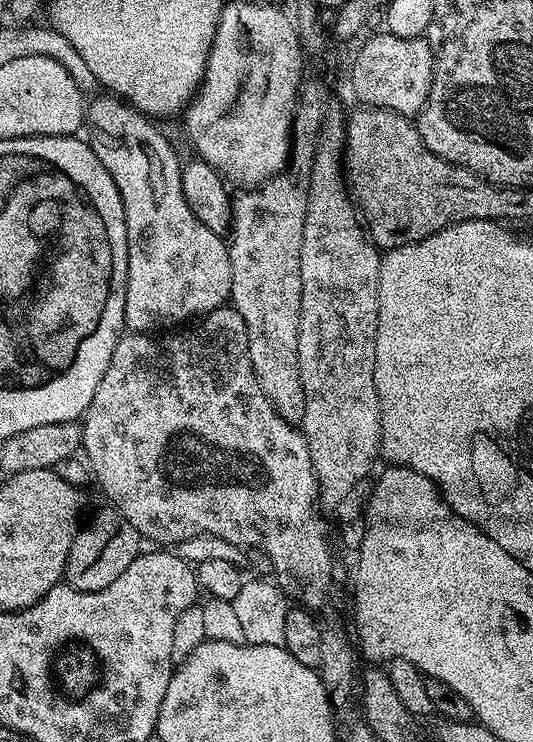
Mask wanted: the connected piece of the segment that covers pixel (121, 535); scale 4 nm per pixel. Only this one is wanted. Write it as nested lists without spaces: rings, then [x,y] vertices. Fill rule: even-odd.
[[[107,511],[98,513],[89,524],[87,521],[72,540],[63,579],[80,592],[106,590],[110,582],[122,578],[130,562],[134,562],[134,558],[138,558],[142,551],[142,537],[136,527],[120,512]]]

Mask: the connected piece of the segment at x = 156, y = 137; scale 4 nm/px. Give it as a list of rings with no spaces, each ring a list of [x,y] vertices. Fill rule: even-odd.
[[[100,94],[97,100],[89,99],[86,104],[84,113],[84,123],[87,131],[92,131],[90,143],[94,154],[98,158],[98,162],[102,162],[102,166],[106,166],[106,170],[110,174],[110,178],[114,178],[114,186],[118,186],[118,194],[122,198],[122,206],[124,207],[124,221],[126,222],[126,230],[128,231],[128,285],[126,286],[126,306],[124,307],[124,322],[131,331],[143,332],[145,334],[156,334],[161,330],[172,330],[183,320],[188,320],[191,316],[195,318],[203,318],[208,313],[213,312],[216,308],[225,307],[229,303],[232,294],[232,283],[230,282],[230,254],[228,246],[223,235],[212,233],[206,226],[195,217],[194,211],[190,210],[187,205],[186,198],[183,197],[182,182],[180,181],[180,173],[182,160],[176,157],[176,152],[172,149],[167,138],[155,128],[153,121],[145,116],[142,112],[137,112],[131,104],[111,95]]]

